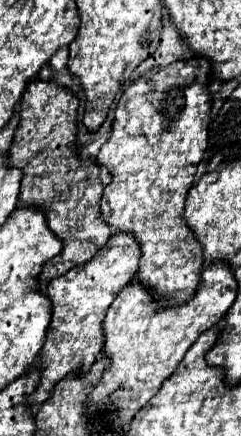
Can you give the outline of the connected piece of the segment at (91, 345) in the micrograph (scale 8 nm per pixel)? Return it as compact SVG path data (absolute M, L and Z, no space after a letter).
M114 233L108 243L92 257L92 261L78 265L76 269L70 269L66 275L56 277L50 281L46 295L52 301L52 321L48 325L46 343L38 355L38 365L42 367L40 385L36 391L28 397L28 405L34 407L38 403L44 403L54 385L62 381L72 371L88 371L90 365L100 355L100 349L104 345L104 333L100 333L104 325L104 313L116 299L122 287L130 283L130 279L136 275L140 259L140 245L136 245L136 237L132 233Z

